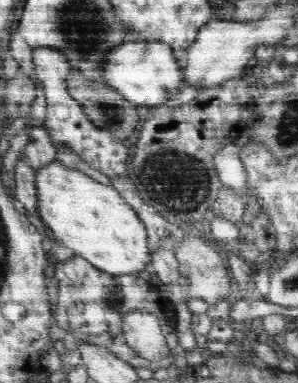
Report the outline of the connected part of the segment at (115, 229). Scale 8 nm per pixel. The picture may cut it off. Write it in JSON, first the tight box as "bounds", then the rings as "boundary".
{"bounds":[35,160,152,275],"boundary":[[[57,160],[41,166],[35,172],[35,185],[38,217],[46,227],[51,229],[54,237],[62,242],[61,245],[83,256],[97,269],[105,269],[105,273],[113,273],[113,275],[139,273],[139,269],[143,269],[149,261],[152,261],[146,225],[113,186],[105,186],[83,172],[69,168]]]}

